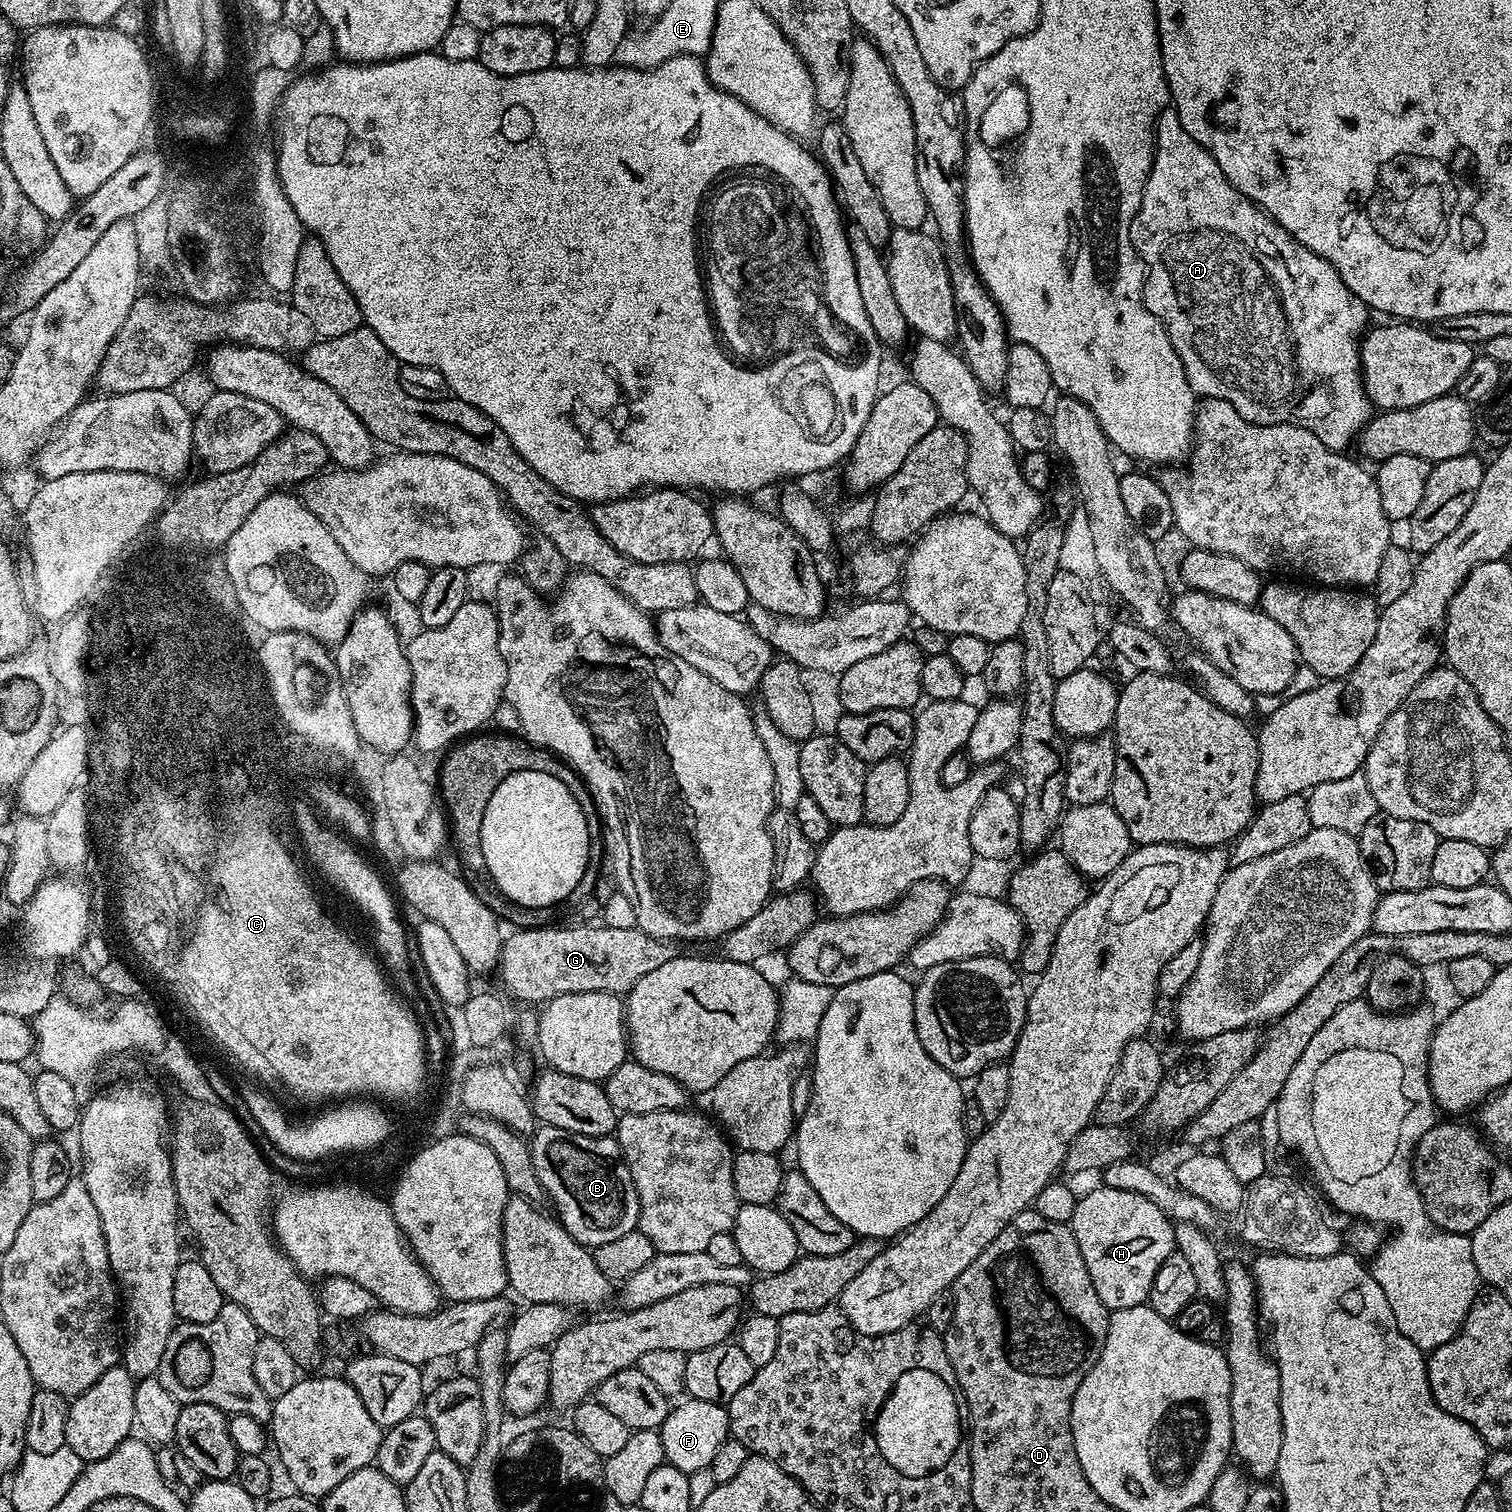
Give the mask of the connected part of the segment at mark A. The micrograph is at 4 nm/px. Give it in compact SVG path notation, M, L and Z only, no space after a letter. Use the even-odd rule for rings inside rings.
M1169 106L1161 112L1154 129L1154 151L1152 153L1152 169L1146 178L1146 190L1142 198L1142 206L1138 214L1134 214L1134 222L1130 226L1130 238L1136 252L1143 260L1146 269L1144 277L1144 307L1150 310L1159 320L1164 322L1166 334L1170 334L1170 342L1178 354L1184 367L1186 378L1190 382L1197 397L1209 400L1225 400L1246 418L1246 422L1255 424L1296 424L1300 428L1310 430L1326 446L1335 452L1344 452L1353 447L1364 425L1374 415L1374 405L1364 389L1364 376L1360 373L1360 341L1369 327L1370 309L1355 296L1342 282L1338 270L1326 262L1318 254L1314 254L1302 242L1292 237L1284 227L1273 220L1264 209L1259 208L1249 196L1242 194L1222 174L1222 166L1214 162L1214 158L1182 126L1175 107Z

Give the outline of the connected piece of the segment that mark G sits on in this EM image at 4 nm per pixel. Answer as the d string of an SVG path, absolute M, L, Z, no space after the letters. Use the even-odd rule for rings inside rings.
M580 924L577 928L548 928L549 926L539 926L537 928L521 928L513 931L513 936L509 935L504 941L502 950L500 951L500 962L498 965L498 977L504 983L503 991L509 997L513 996L516 1000L525 1000L524 1004L528 1006L540 1006L545 1002L558 998L562 994L582 994L583 992L615 992L617 994L626 994L638 982L638 978L642 978L645 974L650 974L650 970L658 970L658 966L670 962L678 954L678 948L675 943L659 940L658 938L650 938L650 934L646 934L642 929L635 927L632 929L614 929L607 926L599 926L600 928L587 928L586 925Z

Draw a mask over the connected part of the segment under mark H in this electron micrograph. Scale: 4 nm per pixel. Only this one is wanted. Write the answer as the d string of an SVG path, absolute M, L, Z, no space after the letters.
M1097 1186L1093 1192L1077 1199L1070 1227L1078 1242L1078 1250L1082 1250L1082 1262L1086 1262L1090 1282L1094 1282L1098 1298L1102 1298L1108 1309L1117 1312L1123 1308L1148 1303L1154 1274L1158 1274L1158 1266L1162 1266L1162 1262L1170 1258L1176 1247L1173 1221L1166 1214L1162 1214L1162 1210L1158 1210L1158 1206L1150 1202L1150 1198L1142 1198L1142 1194L1134 1194L1130 1190Z

